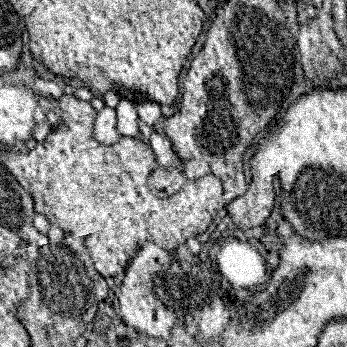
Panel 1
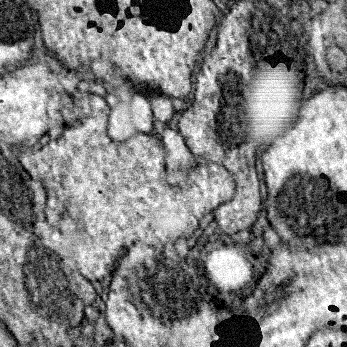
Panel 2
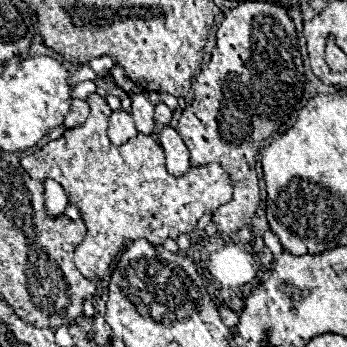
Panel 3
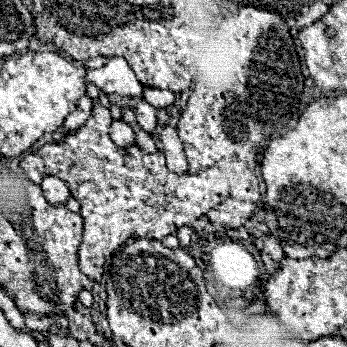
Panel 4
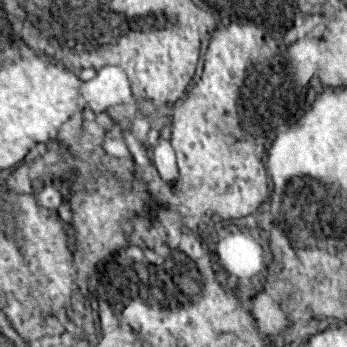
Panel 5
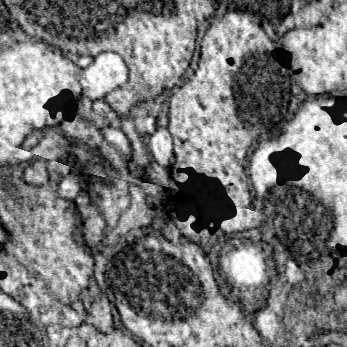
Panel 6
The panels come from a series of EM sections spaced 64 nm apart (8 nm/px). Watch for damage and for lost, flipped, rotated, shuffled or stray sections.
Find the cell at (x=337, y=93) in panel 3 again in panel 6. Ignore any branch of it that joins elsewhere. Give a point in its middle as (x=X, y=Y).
(x=332, y=178)

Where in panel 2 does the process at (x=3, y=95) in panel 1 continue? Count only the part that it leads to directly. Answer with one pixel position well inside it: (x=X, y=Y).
(x=19, y=109)

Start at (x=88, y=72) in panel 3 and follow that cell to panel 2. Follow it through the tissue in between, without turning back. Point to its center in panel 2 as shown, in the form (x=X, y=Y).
(x=70, y=81)

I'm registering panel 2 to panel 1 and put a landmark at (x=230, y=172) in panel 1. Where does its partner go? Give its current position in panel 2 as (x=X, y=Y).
(x=243, y=167)

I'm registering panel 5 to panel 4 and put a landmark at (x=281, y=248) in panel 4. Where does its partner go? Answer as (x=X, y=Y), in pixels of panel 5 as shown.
(x=288, y=237)

